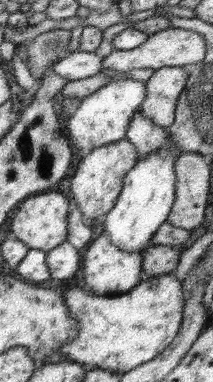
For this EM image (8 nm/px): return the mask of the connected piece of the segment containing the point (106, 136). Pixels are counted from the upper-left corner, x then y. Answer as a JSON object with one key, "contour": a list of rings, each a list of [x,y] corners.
{"contour":[[[132,78],[114,80],[82,99],[74,115],[63,118],[65,134],[78,152],[85,153],[126,138],[132,117],[146,99],[146,84]]]}

